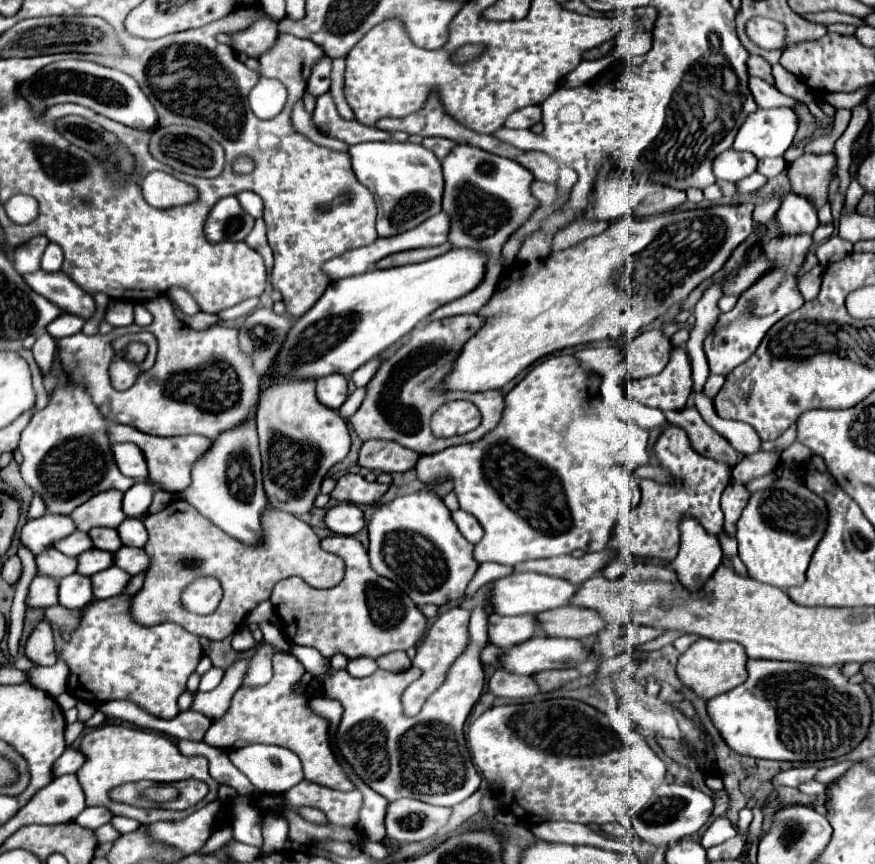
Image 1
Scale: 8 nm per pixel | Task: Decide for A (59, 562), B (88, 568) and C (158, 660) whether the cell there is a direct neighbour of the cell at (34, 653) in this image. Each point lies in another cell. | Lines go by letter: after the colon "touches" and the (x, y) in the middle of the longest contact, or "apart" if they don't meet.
A: apart
B: apart
C: touches (54, 641)

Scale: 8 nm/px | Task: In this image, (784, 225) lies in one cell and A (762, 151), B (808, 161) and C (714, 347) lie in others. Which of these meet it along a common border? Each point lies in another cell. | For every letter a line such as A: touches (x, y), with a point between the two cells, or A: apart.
A: apart
B: touches (806, 196)
C: touches (781, 235)

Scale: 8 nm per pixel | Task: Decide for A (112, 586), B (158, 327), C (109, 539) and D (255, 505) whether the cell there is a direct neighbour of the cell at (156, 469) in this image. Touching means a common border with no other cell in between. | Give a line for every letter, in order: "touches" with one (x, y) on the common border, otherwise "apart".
A: apart
B: touches (161, 436)
C: apart
D: touches (193, 467)

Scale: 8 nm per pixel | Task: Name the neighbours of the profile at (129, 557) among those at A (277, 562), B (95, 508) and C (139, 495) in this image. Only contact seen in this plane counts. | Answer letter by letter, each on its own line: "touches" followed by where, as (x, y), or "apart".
A: touches (148, 559)
B: apart
C: apart

